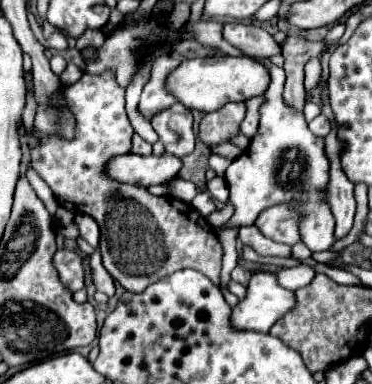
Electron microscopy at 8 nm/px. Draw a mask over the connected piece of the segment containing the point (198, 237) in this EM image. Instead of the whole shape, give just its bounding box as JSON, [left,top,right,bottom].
[31,71,223,293]

